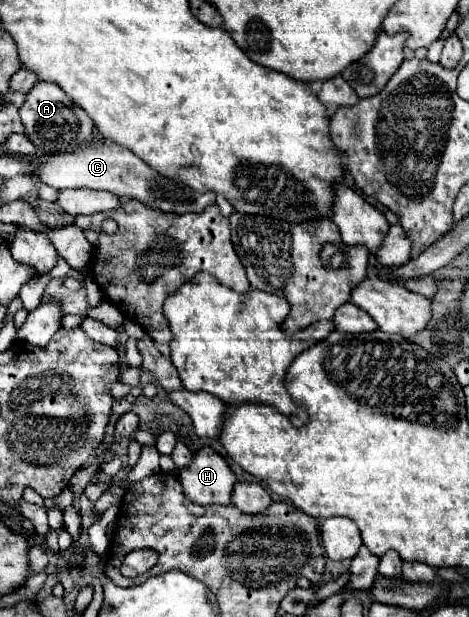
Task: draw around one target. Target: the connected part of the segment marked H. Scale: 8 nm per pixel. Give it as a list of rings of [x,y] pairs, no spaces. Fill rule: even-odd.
[[[202,446],[192,462],[178,472],[184,494],[200,504],[230,504],[236,476],[226,460],[210,446]]]

